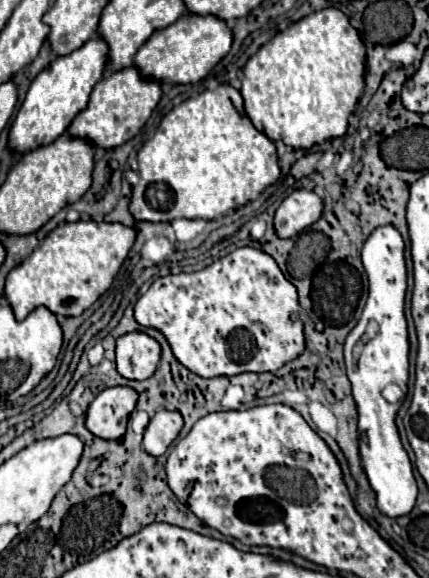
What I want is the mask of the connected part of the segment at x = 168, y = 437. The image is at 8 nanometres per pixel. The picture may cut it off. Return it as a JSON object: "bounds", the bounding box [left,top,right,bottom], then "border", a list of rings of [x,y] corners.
{"bounds":[142,410,184,456],"border":[[[162,410],[158,412],[150,424],[144,430],[144,440],[142,446],[148,454],[152,456],[160,456],[166,452],[166,448],[176,440],[176,436],[180,434],[184,422],[182,422],[182,414],[180,412],[168,412]]]}

